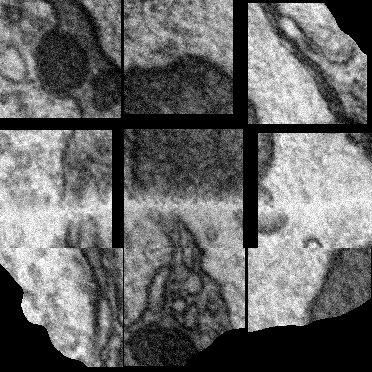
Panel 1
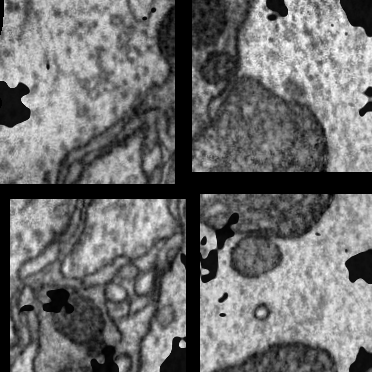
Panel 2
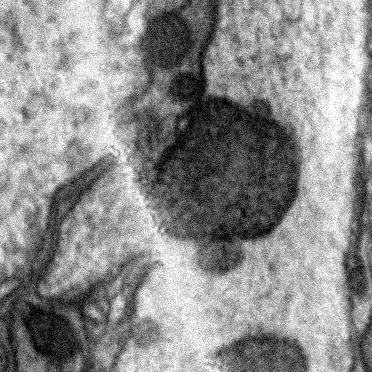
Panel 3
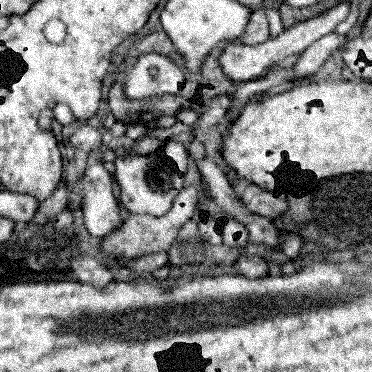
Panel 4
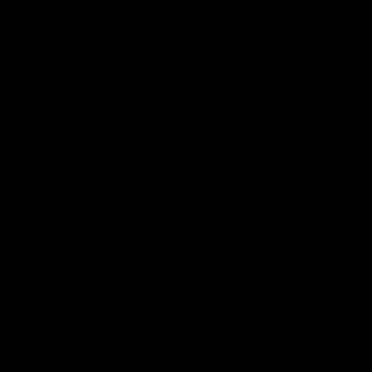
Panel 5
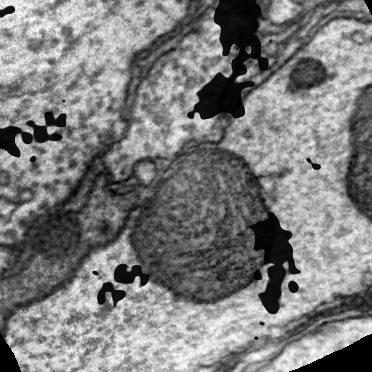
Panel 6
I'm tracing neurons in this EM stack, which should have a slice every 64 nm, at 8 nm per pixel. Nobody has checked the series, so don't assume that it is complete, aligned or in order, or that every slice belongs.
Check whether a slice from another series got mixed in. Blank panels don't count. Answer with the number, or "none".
4

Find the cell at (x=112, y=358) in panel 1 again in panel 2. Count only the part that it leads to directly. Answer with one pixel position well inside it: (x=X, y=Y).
(x=27, y=299)

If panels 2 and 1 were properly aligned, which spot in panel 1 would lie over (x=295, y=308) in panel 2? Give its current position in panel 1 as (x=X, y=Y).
(x=336, y=218)

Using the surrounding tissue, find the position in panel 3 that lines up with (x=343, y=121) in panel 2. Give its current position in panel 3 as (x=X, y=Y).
(x=309, y=137)

